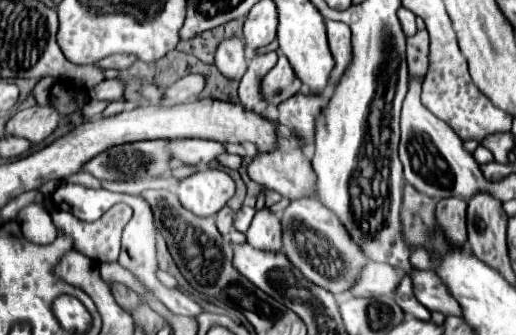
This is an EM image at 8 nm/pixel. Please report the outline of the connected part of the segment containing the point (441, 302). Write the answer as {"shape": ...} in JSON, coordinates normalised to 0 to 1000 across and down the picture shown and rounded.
{"shape":[[[804,803],[797,815],[797,833],[800,833],[804,887],[831,928],[855,928],[859,940],[893,940],[890,904],[874,893],[874,875],[866,869],[866,857],[859,857],[859,839],[851,833],[851,821],[843,821],[839,809]]]}

